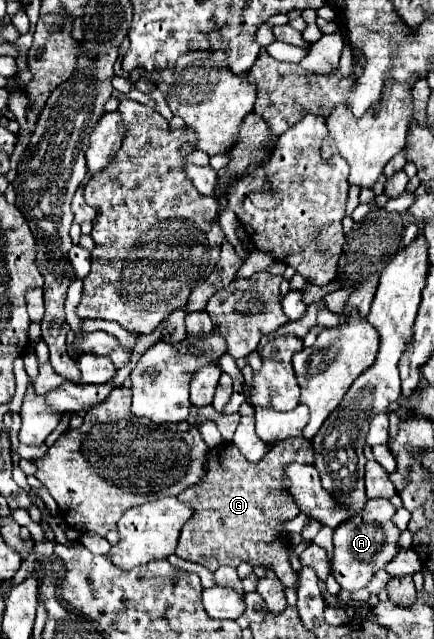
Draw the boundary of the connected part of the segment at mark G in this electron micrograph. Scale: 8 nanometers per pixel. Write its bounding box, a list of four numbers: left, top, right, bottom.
[176,438,314,588]

